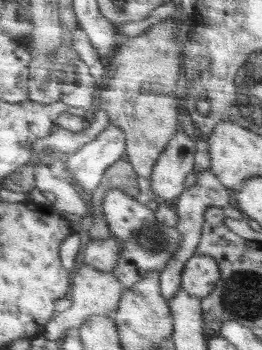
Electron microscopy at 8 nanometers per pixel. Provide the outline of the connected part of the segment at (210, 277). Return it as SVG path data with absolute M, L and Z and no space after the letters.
M197 254L187 263L182 288L193 296L205 298L216 290L223 275L216 258Z

